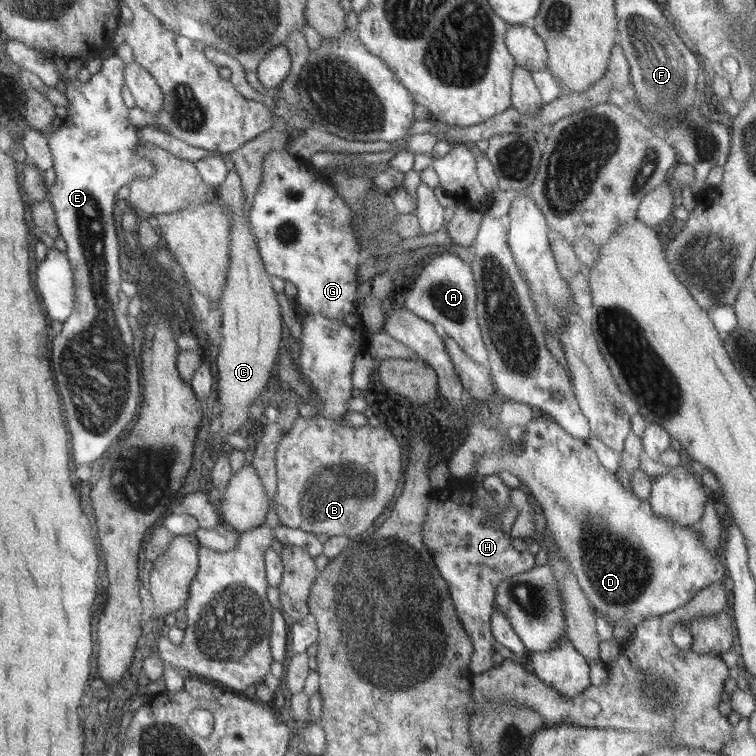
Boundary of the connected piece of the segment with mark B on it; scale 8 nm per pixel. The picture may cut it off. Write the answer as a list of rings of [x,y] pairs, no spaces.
[[[298,416],[292,428],[282,437],[275,456],[277,490],[273,494],[273,510],[282,529],[295,528],[312,534],[353,537],[366,532],[374,520],[394,498],[402,478],[402,448],[384,424],[371,427],[346,426],[345,422],[322,416]]]

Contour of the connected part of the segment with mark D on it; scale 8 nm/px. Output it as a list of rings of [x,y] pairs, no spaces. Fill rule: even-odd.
[[[544,416],[534,418],[525,430],[522,455],[513,455],[508,449],[488,453],[477,460],[476,475],[486,477],[508,470],[528,485],[531,498],[543,509],[547,534],[559,544],[581,590],[599,615],[638,625],[646,618],[663,616],[680,609],[710,585],[729,585],[728,569],[720,553],[709,550],[698,525],[682,526],[671,518],[654,514],[648,499],[638,499],[633,492],[626,491],[618,476],[605,467],[597,458],[597,451],[585,439],[576,438],[565,427]]]

